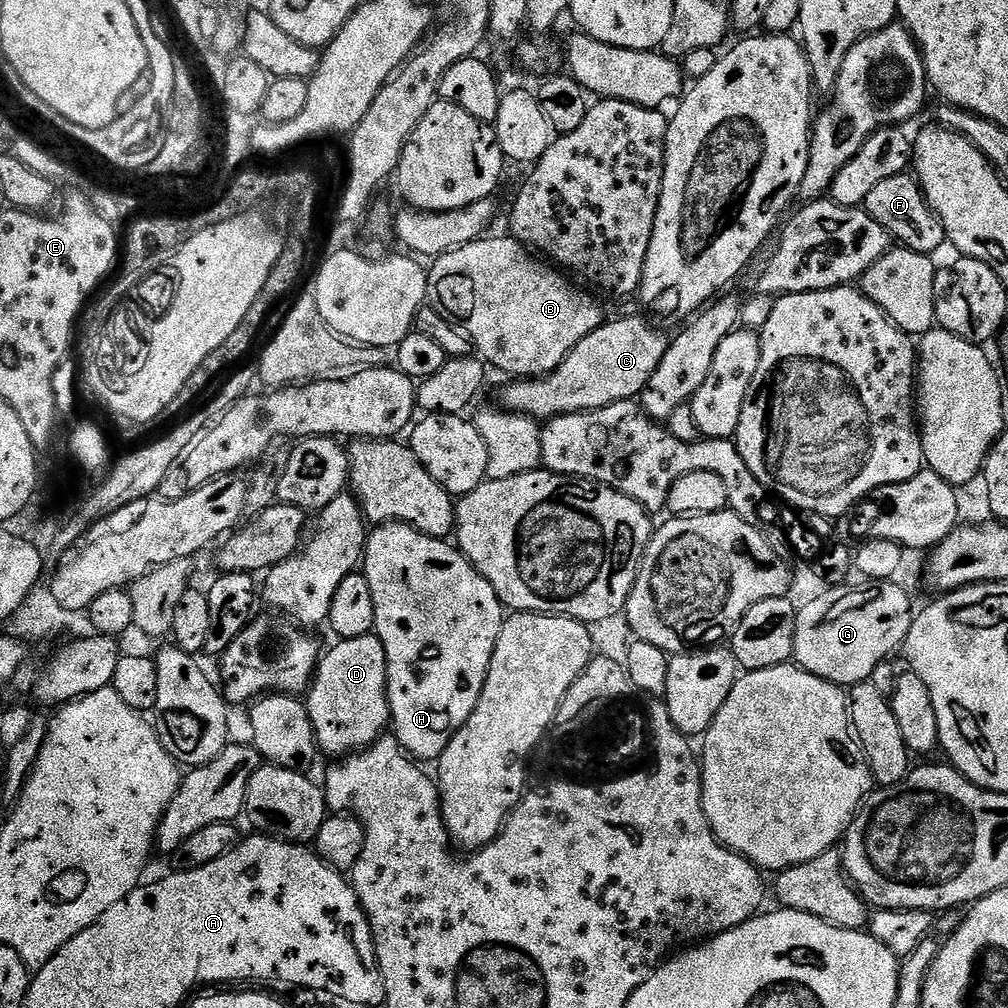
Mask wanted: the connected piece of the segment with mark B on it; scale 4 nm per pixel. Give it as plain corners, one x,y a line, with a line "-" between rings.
496,236
493,240
481,238
455,248
453,252
435,257
431,261
432,268
427,269
428,300
431,307
442,314
442,318
446,318
468,336
471,347
491,367
493,364
498,371
505,372
508,378
548,376
566,359
570,350
582,342
582,338
605,323
606,315
600,309
601,301
591,291
588,293
575,288
571,284
573,281
563,271
537,258
517,240
504,236

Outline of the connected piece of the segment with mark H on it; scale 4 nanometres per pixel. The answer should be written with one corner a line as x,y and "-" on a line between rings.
399,522
381,524
369,531
368,545
364,547
364,559
362,561
362,575
366,578
366,582
370,582
370,594
374,598
374,622
376,623
374,632
384,643
386,658
388,659
388,705
392,711
390,728
397,742
400,743
400,747
409,756
420,762
425,762
424,760
439,761
446,746
454,738
454,734
458,734
458,730
468,721
470,714
474,714
488,677
490,662
494,658
496,643
502,634
502,626
506,619
506,609
500,603
494,586
490,586
488,579
465,558
463,552
457,550
451,543
448,545
448,543
447,539
422,534
416,528
411,528
409,524

